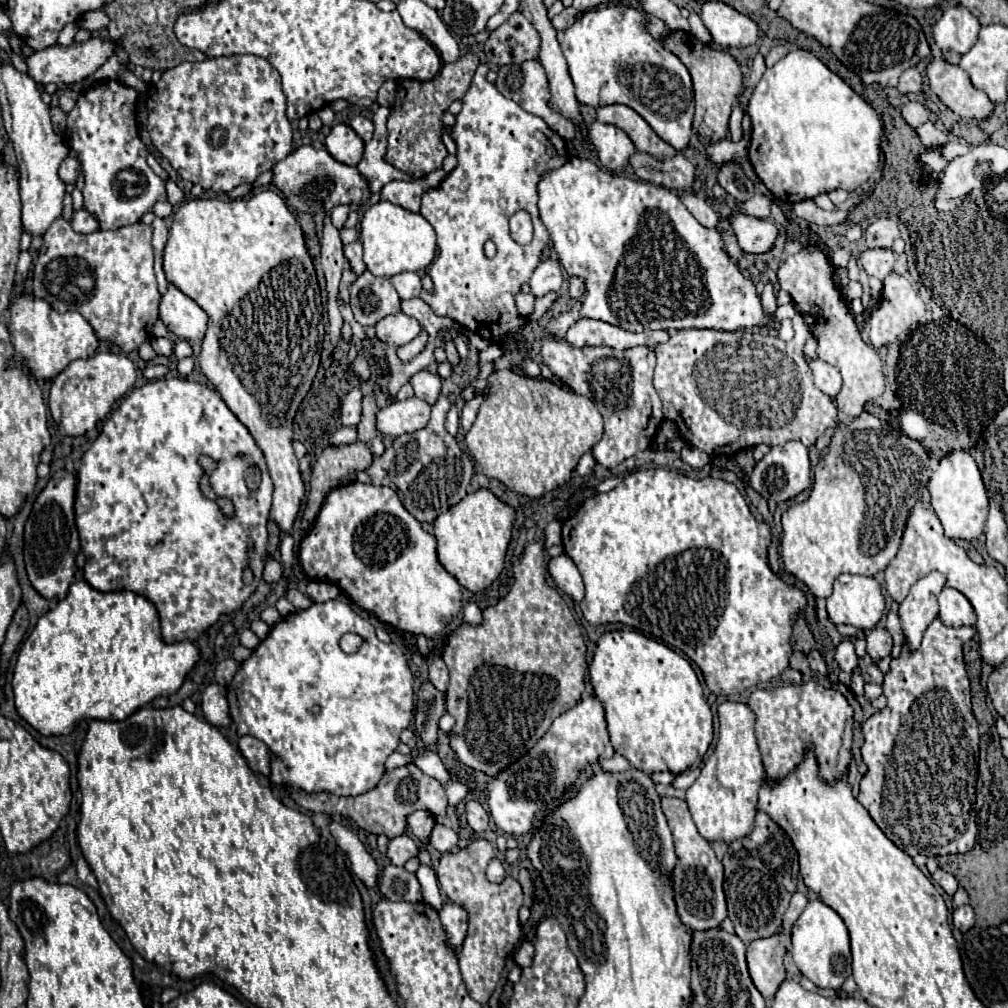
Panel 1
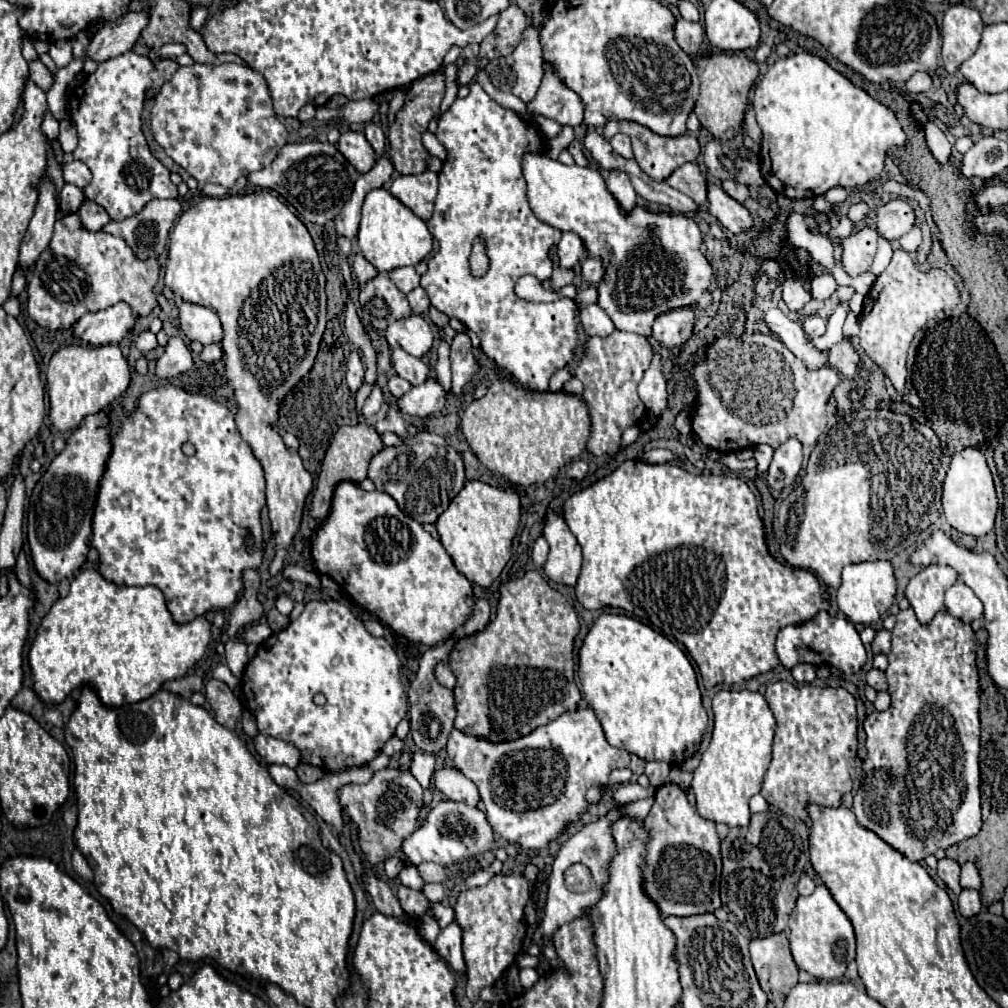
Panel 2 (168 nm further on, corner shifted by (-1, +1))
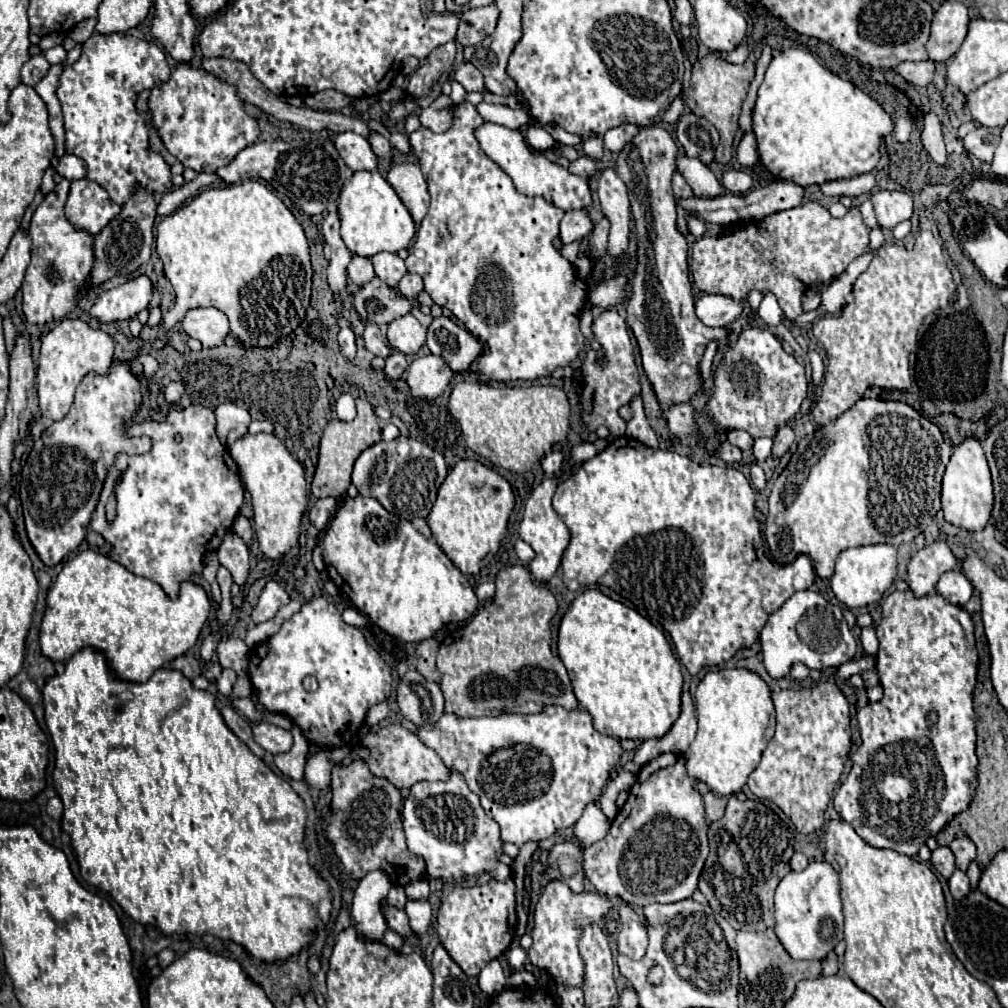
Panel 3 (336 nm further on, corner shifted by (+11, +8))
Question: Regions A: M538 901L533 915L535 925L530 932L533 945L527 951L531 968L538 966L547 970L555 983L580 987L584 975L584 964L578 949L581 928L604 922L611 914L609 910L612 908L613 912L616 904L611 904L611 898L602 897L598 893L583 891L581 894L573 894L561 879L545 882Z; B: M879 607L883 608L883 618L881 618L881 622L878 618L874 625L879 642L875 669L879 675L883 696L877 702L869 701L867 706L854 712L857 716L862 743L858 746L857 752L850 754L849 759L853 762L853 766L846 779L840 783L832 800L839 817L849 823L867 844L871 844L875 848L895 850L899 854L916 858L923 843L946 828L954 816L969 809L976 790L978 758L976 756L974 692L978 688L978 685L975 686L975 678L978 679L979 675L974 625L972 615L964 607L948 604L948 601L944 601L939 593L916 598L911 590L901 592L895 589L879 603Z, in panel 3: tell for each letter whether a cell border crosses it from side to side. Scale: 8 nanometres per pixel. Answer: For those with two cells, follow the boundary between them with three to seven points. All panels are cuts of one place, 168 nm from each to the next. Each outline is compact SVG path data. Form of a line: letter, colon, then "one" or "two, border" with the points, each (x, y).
A: one
B: one

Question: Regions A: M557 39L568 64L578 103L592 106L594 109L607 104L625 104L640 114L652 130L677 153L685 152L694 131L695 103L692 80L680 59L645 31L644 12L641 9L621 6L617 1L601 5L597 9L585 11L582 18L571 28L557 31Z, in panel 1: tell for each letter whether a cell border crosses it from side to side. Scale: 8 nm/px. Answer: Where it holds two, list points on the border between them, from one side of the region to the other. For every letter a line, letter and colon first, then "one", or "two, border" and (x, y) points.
A: one

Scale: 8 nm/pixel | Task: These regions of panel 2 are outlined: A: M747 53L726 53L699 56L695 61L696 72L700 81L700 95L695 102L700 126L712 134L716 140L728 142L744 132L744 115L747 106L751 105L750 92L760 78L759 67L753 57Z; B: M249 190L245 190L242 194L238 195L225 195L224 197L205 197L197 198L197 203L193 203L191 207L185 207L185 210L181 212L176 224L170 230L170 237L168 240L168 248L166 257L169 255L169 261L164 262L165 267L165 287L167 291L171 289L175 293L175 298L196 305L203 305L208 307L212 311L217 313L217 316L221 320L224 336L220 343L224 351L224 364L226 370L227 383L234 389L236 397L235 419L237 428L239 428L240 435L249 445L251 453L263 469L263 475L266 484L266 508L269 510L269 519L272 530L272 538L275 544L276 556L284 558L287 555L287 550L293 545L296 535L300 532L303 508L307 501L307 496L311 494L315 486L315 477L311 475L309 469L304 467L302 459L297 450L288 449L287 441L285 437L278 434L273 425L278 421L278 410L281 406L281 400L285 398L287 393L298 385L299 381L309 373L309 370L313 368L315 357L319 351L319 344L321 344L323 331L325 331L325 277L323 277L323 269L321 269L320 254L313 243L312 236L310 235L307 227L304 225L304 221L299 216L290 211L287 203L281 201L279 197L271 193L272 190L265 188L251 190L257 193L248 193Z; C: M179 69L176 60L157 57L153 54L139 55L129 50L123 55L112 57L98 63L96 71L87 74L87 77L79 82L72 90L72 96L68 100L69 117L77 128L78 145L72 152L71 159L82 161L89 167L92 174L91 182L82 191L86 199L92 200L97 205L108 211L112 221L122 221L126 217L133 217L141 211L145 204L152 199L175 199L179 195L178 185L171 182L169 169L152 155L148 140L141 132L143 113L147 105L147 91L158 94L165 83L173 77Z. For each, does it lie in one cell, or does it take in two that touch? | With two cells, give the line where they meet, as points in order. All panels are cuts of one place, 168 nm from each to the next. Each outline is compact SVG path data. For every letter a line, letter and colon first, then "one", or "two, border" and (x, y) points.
A: one
B: one
C: one

